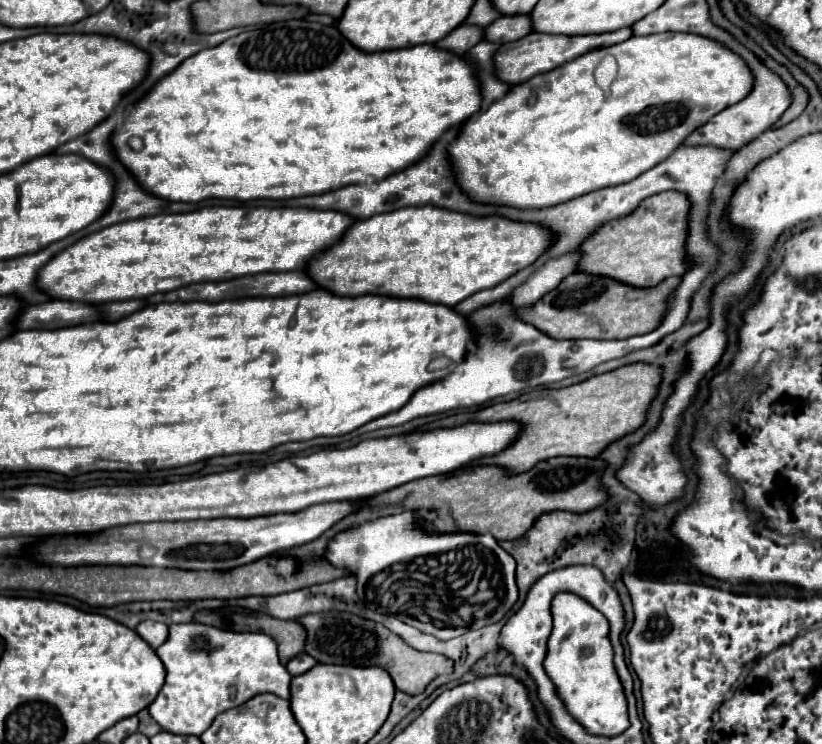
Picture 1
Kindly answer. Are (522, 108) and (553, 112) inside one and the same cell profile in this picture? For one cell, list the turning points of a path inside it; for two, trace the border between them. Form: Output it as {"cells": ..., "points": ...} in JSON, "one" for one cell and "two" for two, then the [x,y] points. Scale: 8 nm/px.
{"cells":"one","points":[[538,112]]}

